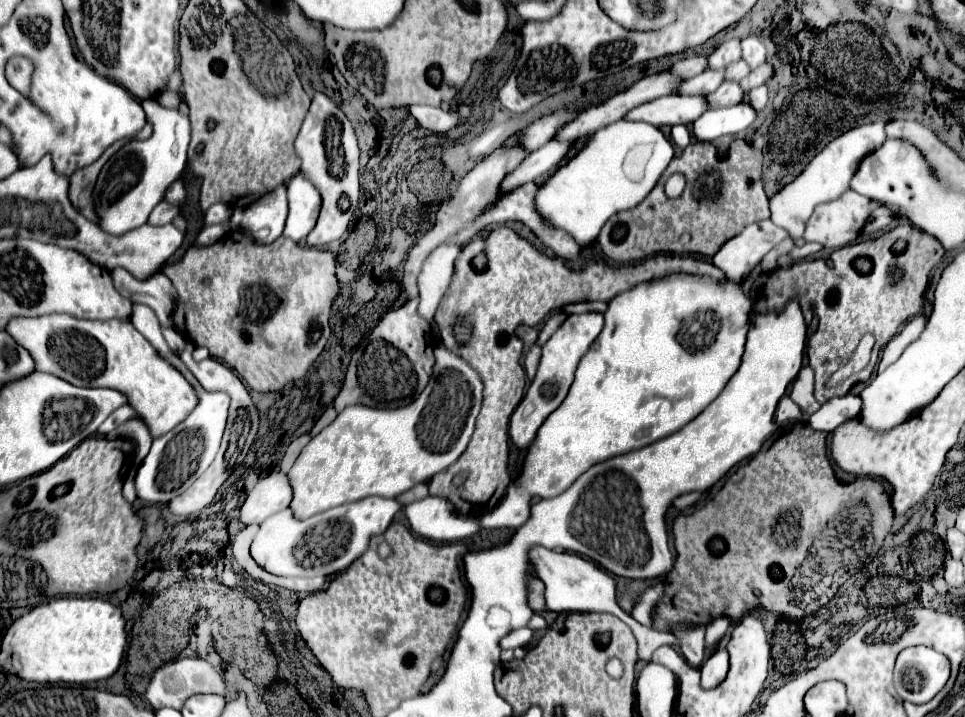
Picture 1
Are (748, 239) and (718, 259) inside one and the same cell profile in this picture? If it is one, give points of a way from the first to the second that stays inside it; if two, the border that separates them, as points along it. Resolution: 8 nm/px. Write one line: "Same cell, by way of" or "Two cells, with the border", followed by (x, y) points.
Same cell, by way of (735, 252)

